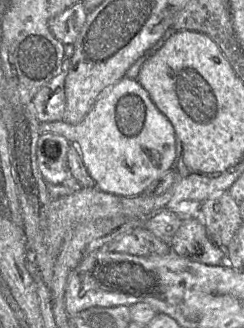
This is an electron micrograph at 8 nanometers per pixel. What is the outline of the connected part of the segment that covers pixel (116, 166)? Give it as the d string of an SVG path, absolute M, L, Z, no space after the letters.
M124 77L112 85L80 123L40 123L39 130L41 135L62 135L75 144L96 188L113 195L139 196L174 167L176 139L173 126L136 79Z

